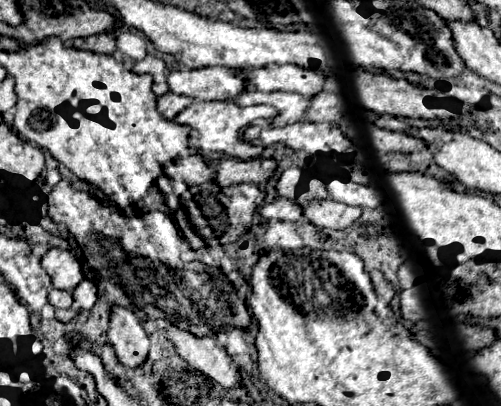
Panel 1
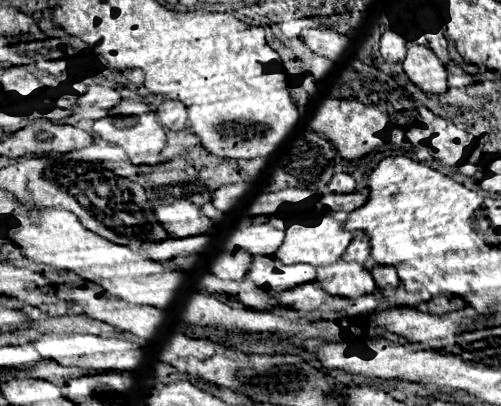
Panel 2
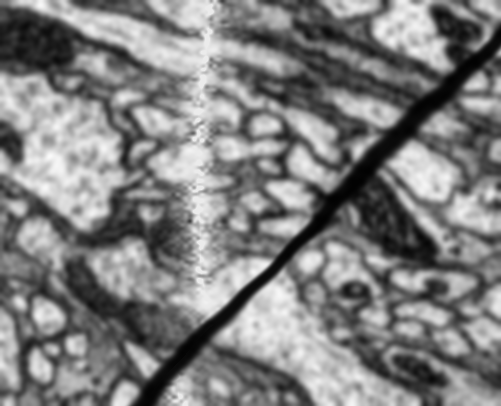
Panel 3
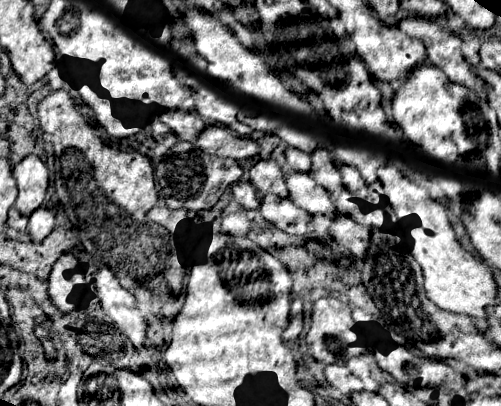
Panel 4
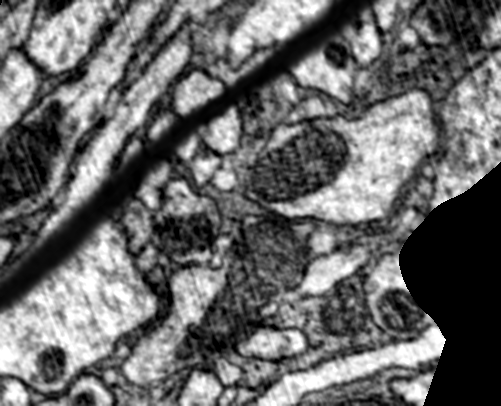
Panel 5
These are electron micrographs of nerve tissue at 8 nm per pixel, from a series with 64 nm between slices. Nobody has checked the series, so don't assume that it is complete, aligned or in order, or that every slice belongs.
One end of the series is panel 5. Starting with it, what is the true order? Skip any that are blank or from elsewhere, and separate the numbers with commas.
5, 1, 4, 2, 3

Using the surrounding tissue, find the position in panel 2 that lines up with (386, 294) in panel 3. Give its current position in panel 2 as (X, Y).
(101, 122)

